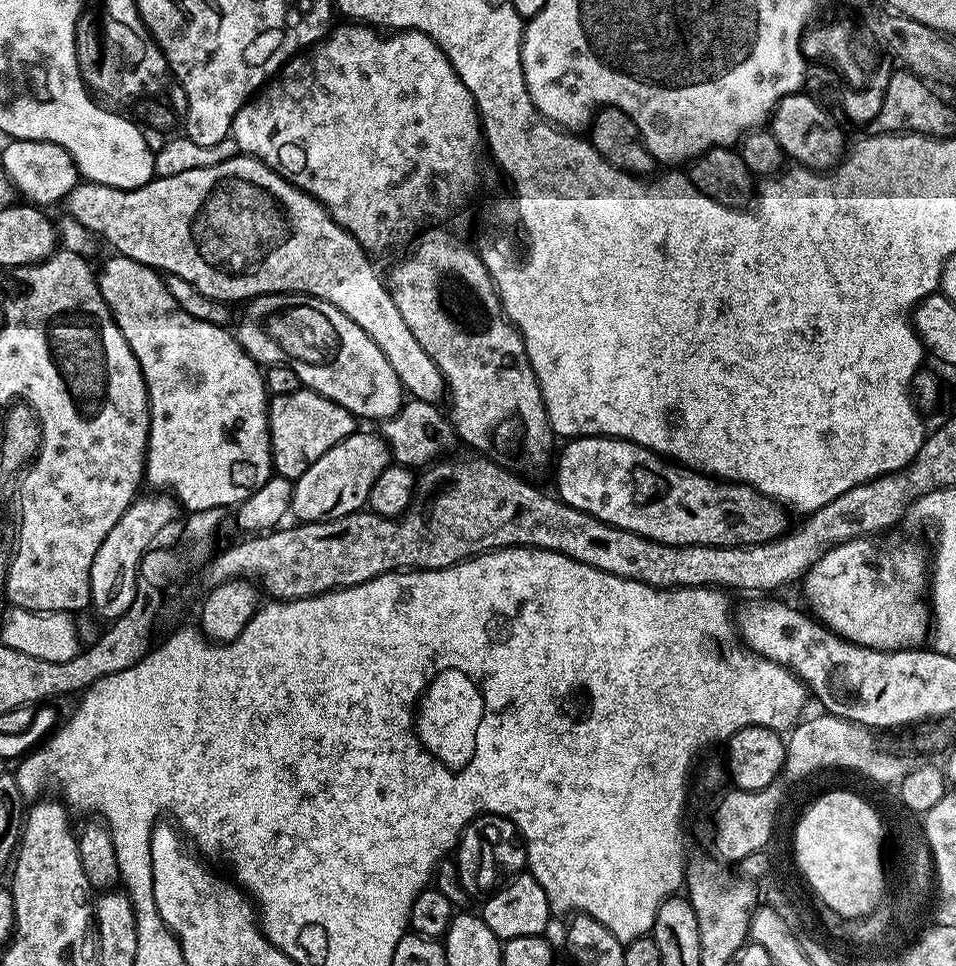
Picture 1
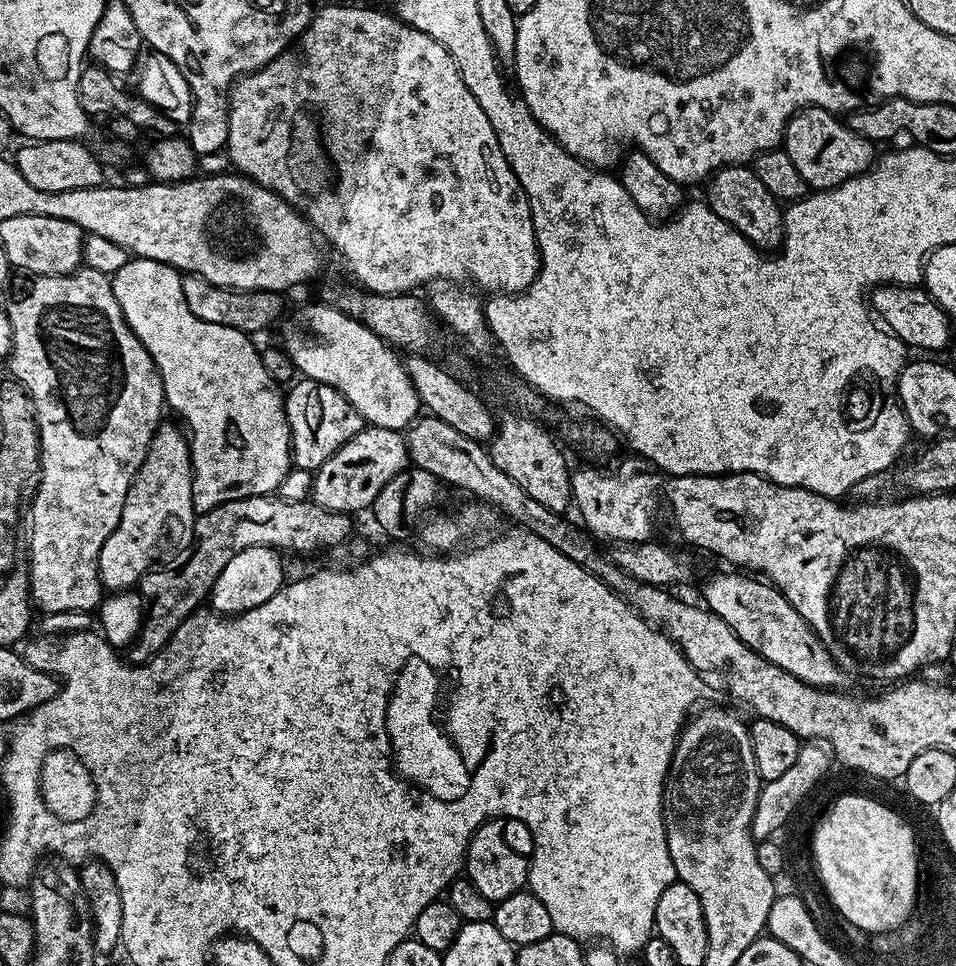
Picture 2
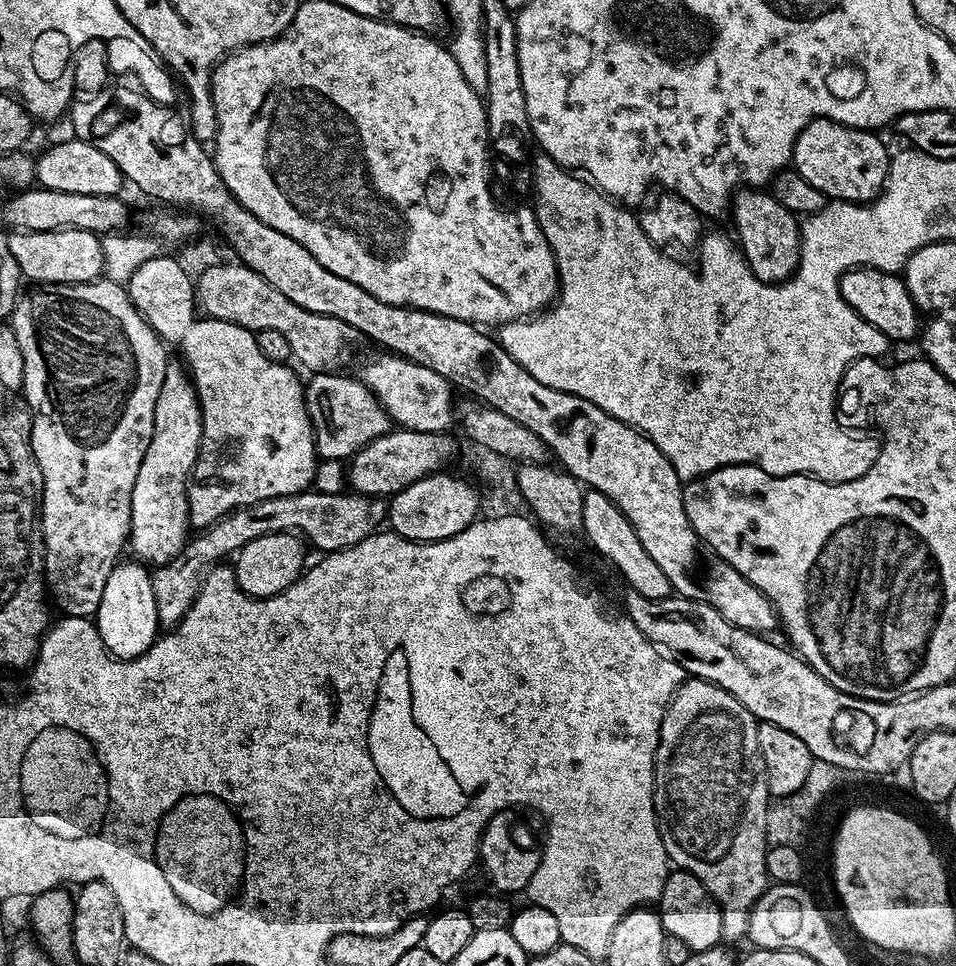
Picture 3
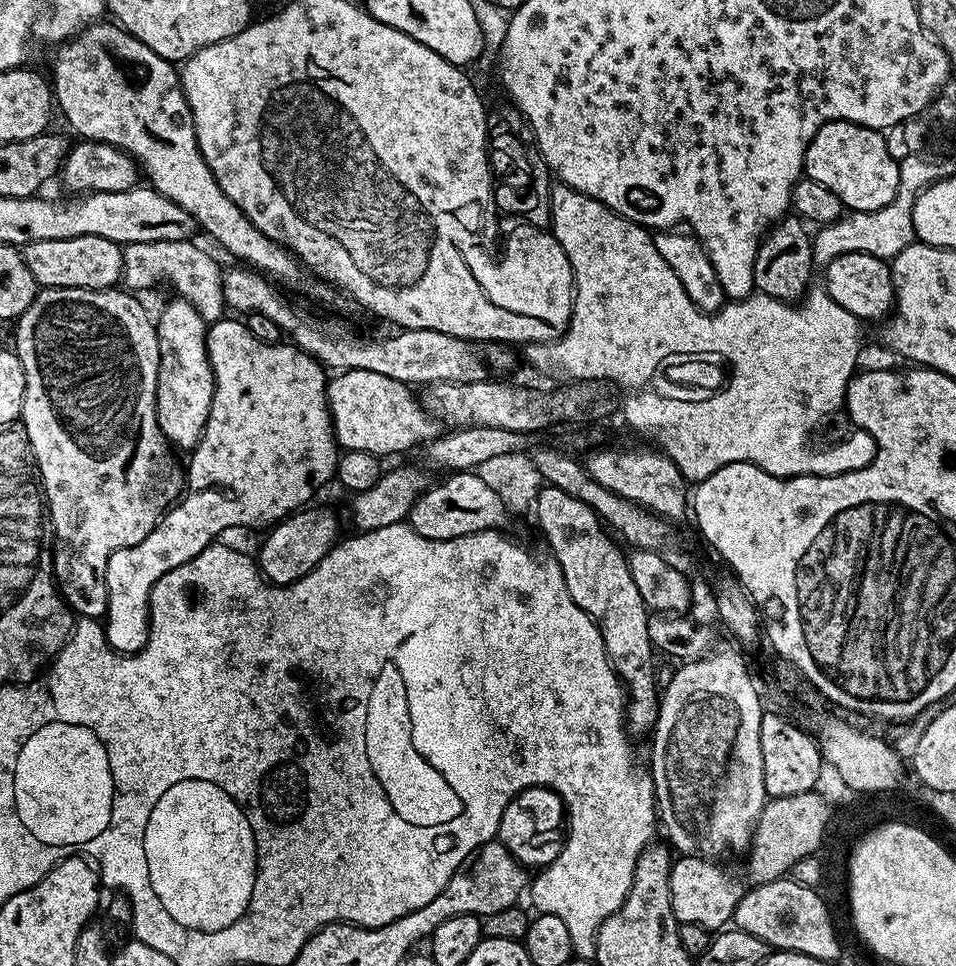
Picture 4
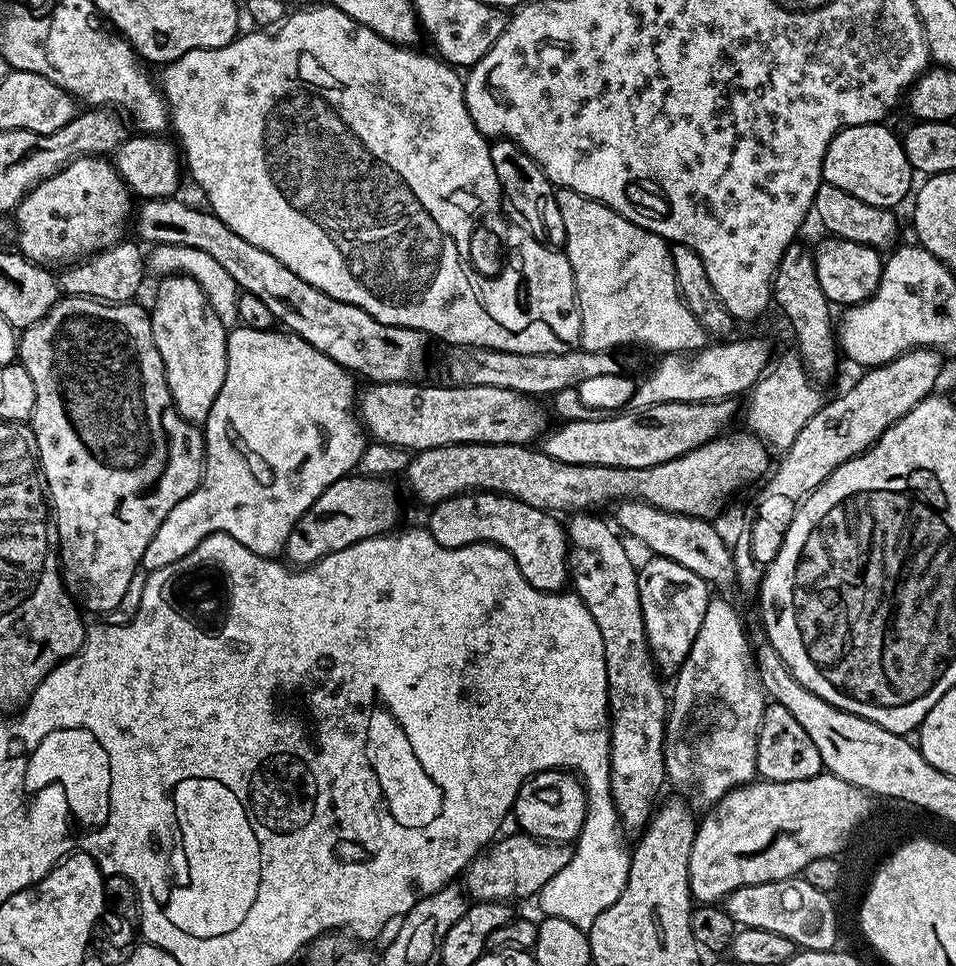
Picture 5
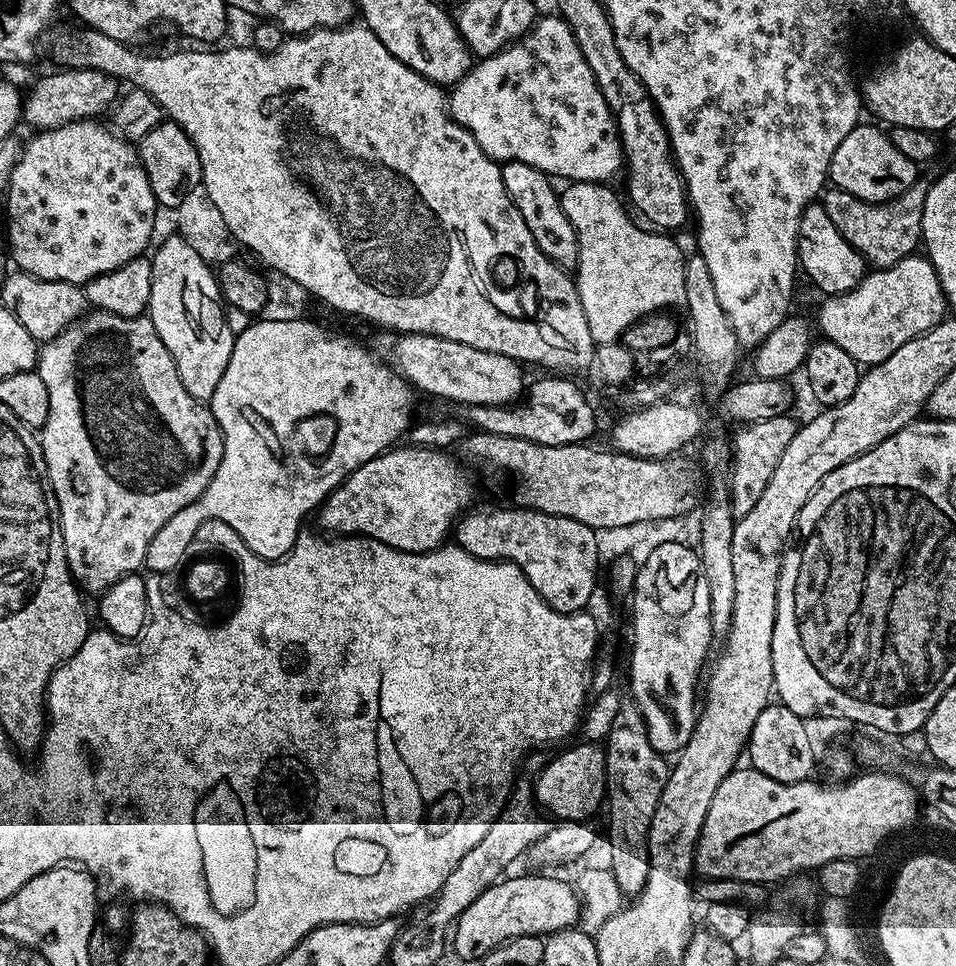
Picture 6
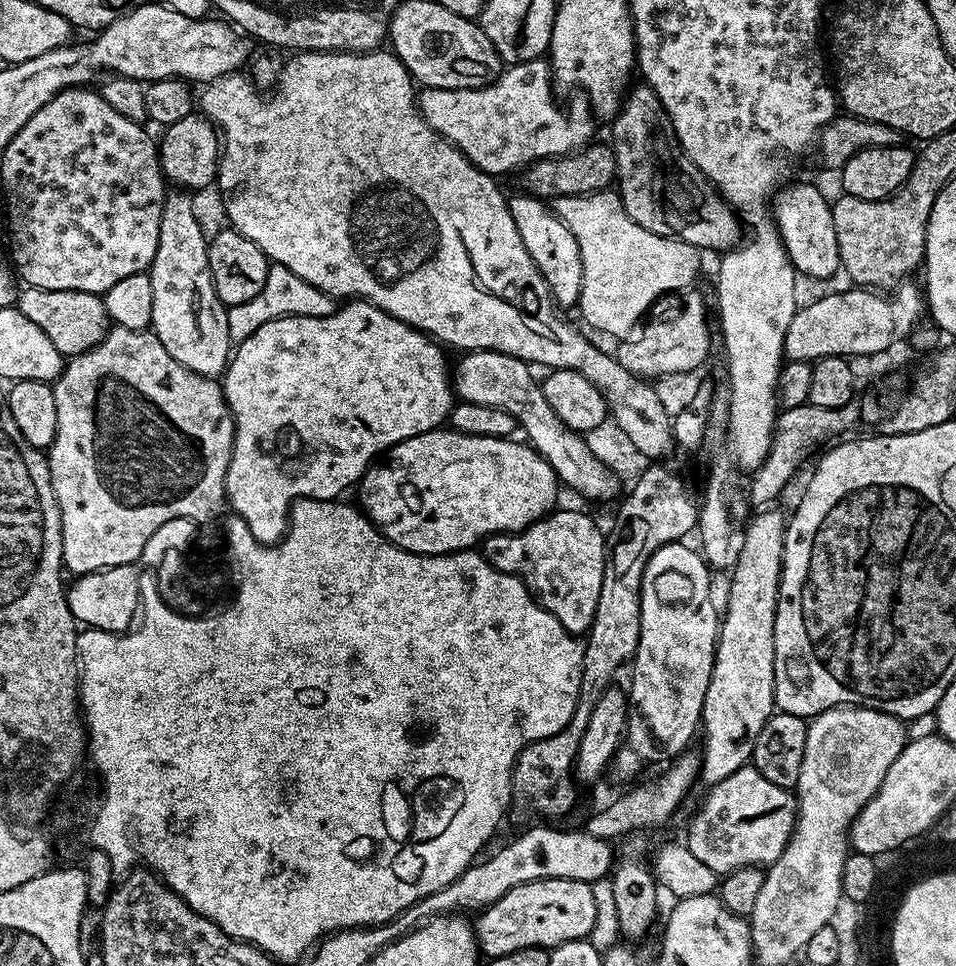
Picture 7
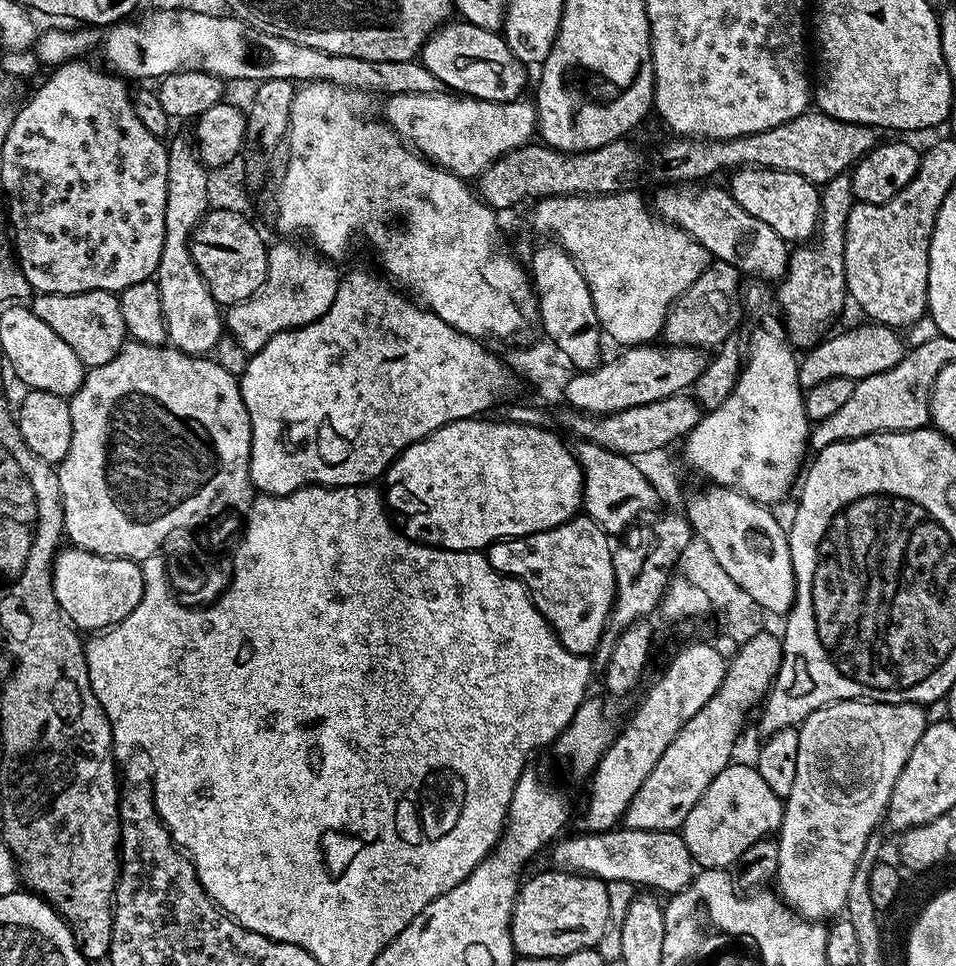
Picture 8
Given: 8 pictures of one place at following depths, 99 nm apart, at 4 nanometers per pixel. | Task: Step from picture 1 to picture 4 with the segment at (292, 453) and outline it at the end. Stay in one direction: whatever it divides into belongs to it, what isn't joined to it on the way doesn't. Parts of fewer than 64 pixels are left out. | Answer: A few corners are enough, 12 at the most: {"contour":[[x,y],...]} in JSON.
{"contour":[[345,368],[327,381],[344,452],[384,458],[441,435],[409,385]]}

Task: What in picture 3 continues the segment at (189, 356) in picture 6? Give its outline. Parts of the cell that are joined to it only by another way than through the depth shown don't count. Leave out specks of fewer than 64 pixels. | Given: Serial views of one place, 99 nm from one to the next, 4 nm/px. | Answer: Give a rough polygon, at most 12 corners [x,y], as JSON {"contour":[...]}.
{"contour":[[169,363],[134,478],[126,548],[170,563],[190,539],[202,414]]}

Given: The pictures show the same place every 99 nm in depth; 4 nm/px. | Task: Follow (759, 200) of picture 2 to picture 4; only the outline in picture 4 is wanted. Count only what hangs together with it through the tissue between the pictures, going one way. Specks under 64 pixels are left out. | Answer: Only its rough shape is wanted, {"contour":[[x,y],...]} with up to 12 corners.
{"contour":[[801,217],[777,220],[760,241],[763,295],[803,301],[814,236]]}

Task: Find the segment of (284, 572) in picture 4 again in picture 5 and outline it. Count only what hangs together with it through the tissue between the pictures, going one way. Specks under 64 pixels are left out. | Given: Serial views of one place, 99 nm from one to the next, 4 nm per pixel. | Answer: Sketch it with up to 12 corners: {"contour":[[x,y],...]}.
{"contour":[[349,474],[298,518],[282,552],[316,564],[393,531],[388,482]]}

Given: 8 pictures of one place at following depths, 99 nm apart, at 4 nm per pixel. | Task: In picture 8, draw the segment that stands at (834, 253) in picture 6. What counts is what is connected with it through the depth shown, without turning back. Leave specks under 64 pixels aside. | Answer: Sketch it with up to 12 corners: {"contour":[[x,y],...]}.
{"contour":[[739,167],[732,197],[789,242],[813,239],[820,192],[801,176]]}

